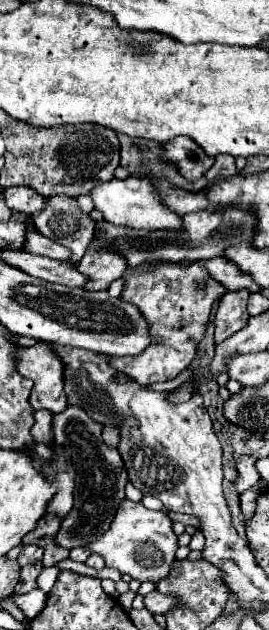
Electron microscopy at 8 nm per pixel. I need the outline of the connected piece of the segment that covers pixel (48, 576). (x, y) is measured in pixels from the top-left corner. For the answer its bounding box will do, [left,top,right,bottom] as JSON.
[37,566,59,593]

